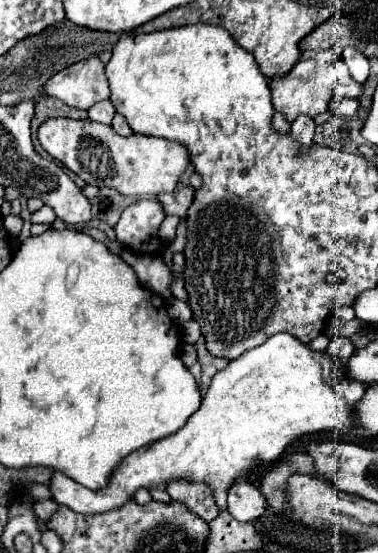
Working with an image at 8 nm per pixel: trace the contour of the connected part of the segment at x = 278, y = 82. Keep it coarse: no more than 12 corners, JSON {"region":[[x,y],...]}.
{"region":[[311,60],[271,80],[271,102],[289,122],[329,108],[331,90],[311,78]]}

